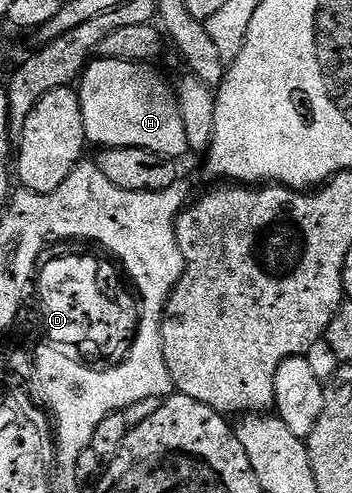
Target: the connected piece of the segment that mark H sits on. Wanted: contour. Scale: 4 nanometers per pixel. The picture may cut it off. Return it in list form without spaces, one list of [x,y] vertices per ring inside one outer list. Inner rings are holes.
[[[98,57],[82,70],[76,92],[84,115],[86,140],[91,146],[98,145],[102,149],[136,147],[171,159],[187,156],[188,139],[177,92],[154,67],[141,61]]]

